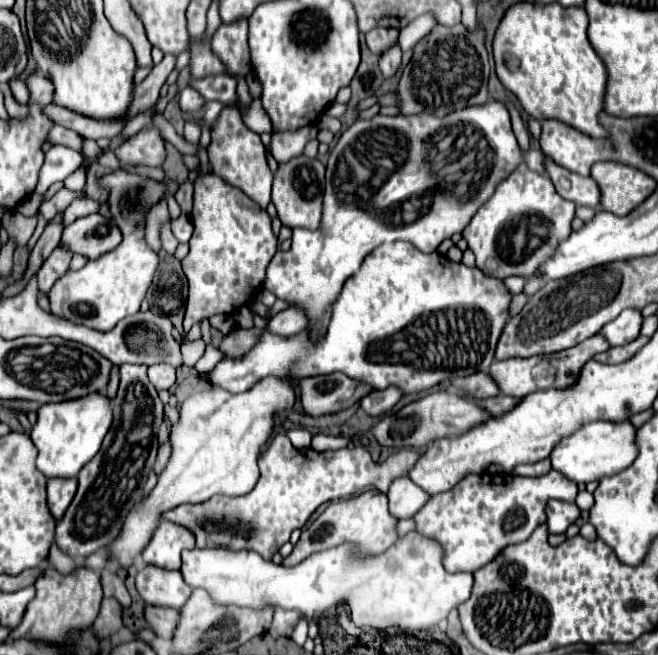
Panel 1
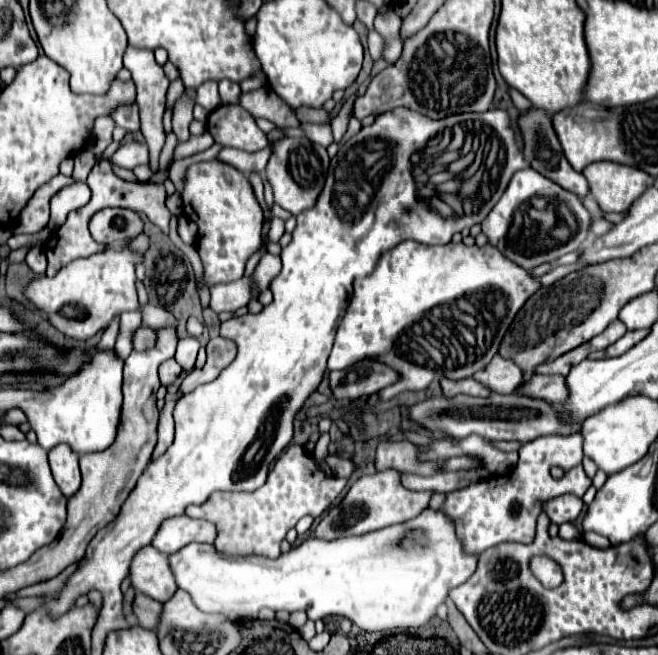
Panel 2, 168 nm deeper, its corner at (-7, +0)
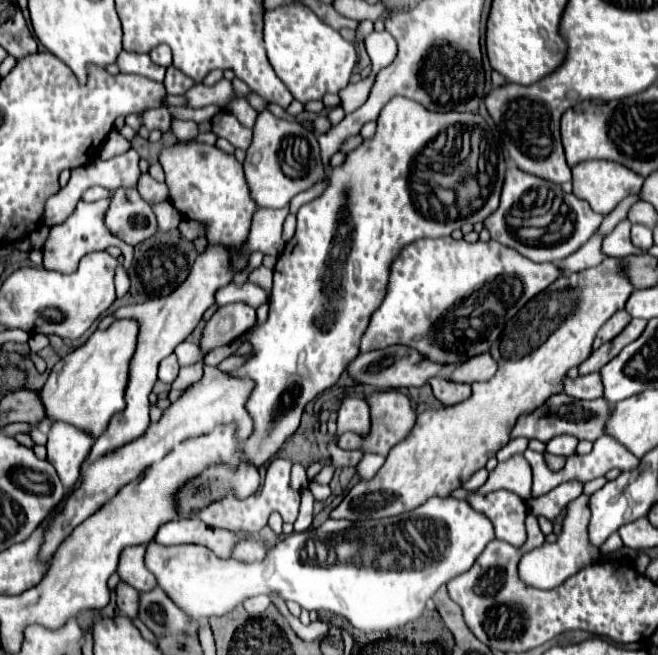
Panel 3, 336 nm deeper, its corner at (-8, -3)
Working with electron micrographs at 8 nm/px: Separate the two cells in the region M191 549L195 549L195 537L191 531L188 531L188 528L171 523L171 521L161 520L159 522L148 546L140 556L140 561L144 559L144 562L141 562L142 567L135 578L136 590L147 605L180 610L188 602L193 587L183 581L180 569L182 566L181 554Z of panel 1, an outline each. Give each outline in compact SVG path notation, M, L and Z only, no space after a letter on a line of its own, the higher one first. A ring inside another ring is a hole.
M161 520L153 532L148 546L140 556L142 565L180 570L181 554L185 550L195 549L195 537L188 528L171 521Z
M142 565L135 578L136 590L147 605L179 609L188 602L193 587L183 581L180 570Z

